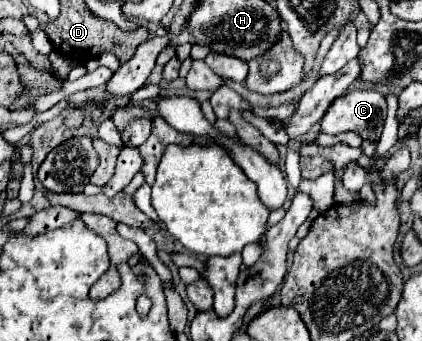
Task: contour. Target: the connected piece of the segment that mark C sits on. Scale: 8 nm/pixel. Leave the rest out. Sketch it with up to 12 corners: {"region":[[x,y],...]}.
{"region":[[351,90],[321,120],[321,132],[379,140],[387,102]]}

